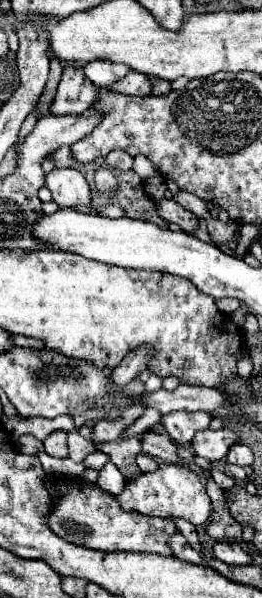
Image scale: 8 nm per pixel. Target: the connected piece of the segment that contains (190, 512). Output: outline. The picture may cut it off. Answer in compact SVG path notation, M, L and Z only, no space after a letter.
M161 464L159 470L141 474L137 480L131 480L125 484L123 492L117 496L123 510L137 510L141 514L149 516L179 516L183 520L189 520L195 526L201 526L211 516L211 498L205 492L203 480L181 464Z

